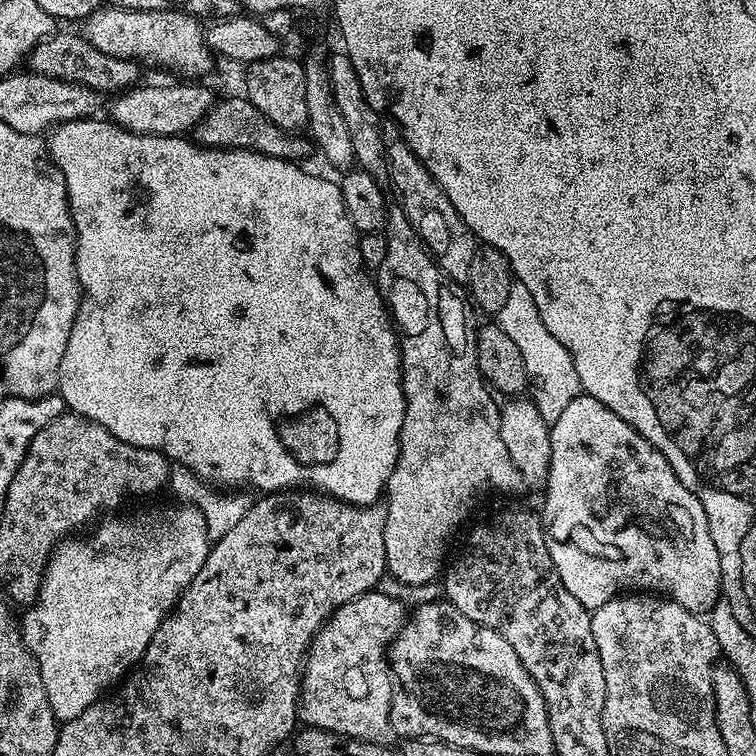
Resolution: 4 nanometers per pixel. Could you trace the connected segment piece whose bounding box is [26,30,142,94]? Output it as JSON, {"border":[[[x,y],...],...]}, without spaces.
{"border":[[[63,30],[57,31],[47,40],[41,40],[33,52],[27,56],[26,64],[33,72],[81,84],[101,94],[123,93],[133,86],[139,85],[142,80],[140,78],[142,68],[136,61],[114,58],[114,54],[102,54],[102,50],[90,46],[90,42],[84,39],[83,35],[76,33],[75,36],[74,33],[63,32]]]}

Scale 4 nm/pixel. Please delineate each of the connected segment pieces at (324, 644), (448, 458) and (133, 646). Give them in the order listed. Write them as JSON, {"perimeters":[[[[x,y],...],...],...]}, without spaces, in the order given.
{"perimeters":[[[[373,590],[362,594],[358,598],[354,598],[350,602],[346,602],[339,608],[338,611],[330,617],[323,626],[318,630],[318,634],[312,640],[312,645],[308,647],[308,655],[304,657],[304,666],[302,669],[302,691],[300,694],[300,711],[299,719],[304,720],[312,730],[321,732],[336,732],[340,736],[346,736],[349,740],[360,740],[363,744],[382,744],[385,746],[391,745],[394,740],[394,733],[390,726],[390,706],[392,705],[392,685],[394,677],[390,671],[388,662],[388,649],[391,648],[396,635],[402,630],[406,619],[406,608],[404,612],[404,604],[400,598],[396,596],[388,596],[382,590]]],[[[389,207],[382,234],[386,238],[386,258],[382,258],[382,266],[375,269],[374,279],[377,288],[380,289],[380,295],[384,298],[391,319],[400,331],[398,336],[400,341],[400,377],[402,378],[402,390],[404,391],[404,421],[400,431],[400,456],[396,459],[396,465],[390,474],[386,489],[386,507],[388,509],[388,517],[386,518],[387,571],[390,573],[391,579],[400,581],[401,585],[404,586],[408,586],[408,584],[428,584],[436,575],[438,575],[437,577],[441,575],[442,569],[445,567],[444,551],[448,548],[448,539],[451,538],[452,531],[475,510],[476,503],[487,492],[520,492],[525,491],[526,485],[522,474],[518,472],[518,466],[514,466],[514,461],[510,458],[510,453],[508,453],[505,444],[502,442],[501,405],[498,403],[497,397],[486,387],[486,381],[480,375],[476,365],[476,342],[470,328],[468,332],[468,312],[464,309],[463,298],[452,289],[455,288],[453,281],[445,276],[432,253],[424,247],[424,241],[420,239],[420,235],[414,230],[414,226],[410,226],[410,218],[406,218],[406,214],[400,207]]],[[[176,502],[173,508],[152,508],[149,512],[136,512],[133,516],[116,515],[120,514],[112,514],[104,518],[109,518],[109,520],[101,519],[87,534],[80,534],[75,538],[61,540],[57,544],[52,556],[48,559],[48,564],[44,568],[44,577],[42,578],[42,586],[40,587],[38,598],[33,604],[27,605],[25,612],[28,613],[22,616],[24,641],[30,650],[30,654],[38,662],[38,670],[42,674],[42,686],[46,686],[46,698],[54,710],[57,721],[60,722],[78,718],[78,714],[82,714],[82,710],[86,710],[96,700],[101,699],[106,690],[111,689],[125,675],[123,672],[127,668],[132,670],[139,665],[140,659],[144,656],[146,646],[150,646],[150,638],[154,638],[154,630],[158,630],[160,623],[175,608],[176,601],[180,599],[180,595],[190,586],[190,582],[198,574],[198,570],[202,570],[202,566],[208,557],[210,541],[206,530],[206,520],[195,506],[187,502]]]]}

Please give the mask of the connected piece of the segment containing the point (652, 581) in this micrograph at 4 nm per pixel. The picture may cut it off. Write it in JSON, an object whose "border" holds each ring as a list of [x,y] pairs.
{"border":[[[581,394],[558,414],[558,418],[551,421],[550,431],[552,434],[552,449],[550,450],[550,474],[548,483],[542,489],[544,495],[544,512],[542,511],[542,523],[544,534],[548,538],[548,549],[550,558],[558,570],[558,578],[562,578],[562,586],[582,602],[582,606],[594,610],[606,602],[610,602],[617,594],[628,594],[633,590],[647,590],[652,594],[663,594],[667,599],[680,604],[686,610],[697,614],[711,613],[713,606],[722,599],[720,586],[720,559],[718,550],[714,547],[714,538],[710,538],[710,526],[706,518],[706,510],[702,510],[702,502],[674,474],[670,462],[653,446],[649,440],[642,438],[629,426],[614,410],[602,406],[592,396]]]}

